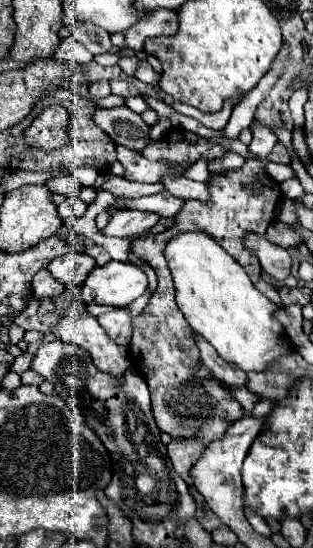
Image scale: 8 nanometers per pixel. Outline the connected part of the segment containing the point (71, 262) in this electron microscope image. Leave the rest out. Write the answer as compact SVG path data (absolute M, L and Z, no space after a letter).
M82 252L82 254L66 254L66 256L60 256L60 258L52 260L52 264L48 264L46 270L52 276L56 276L56 280L62 282L64 286L66 284L80 286L80 284L84 284L88 272L94 266L96 266L96 262Z

